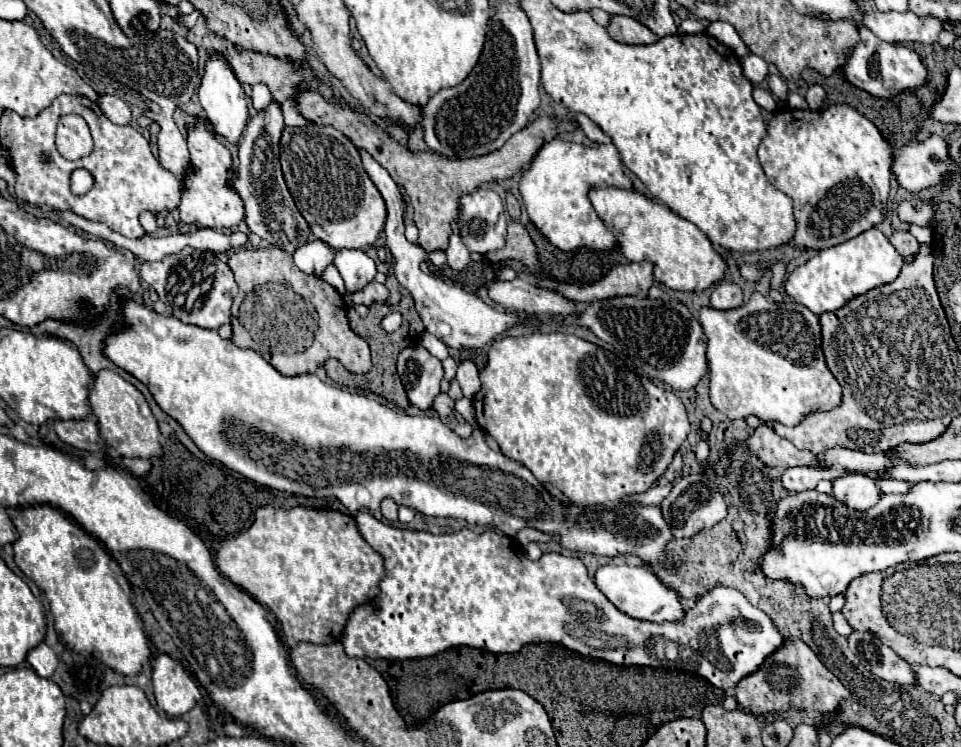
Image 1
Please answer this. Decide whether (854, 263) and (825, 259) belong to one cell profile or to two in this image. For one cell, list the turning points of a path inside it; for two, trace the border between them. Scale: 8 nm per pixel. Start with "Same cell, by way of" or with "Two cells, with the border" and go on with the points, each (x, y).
Same cell, by way of (840, 265)

